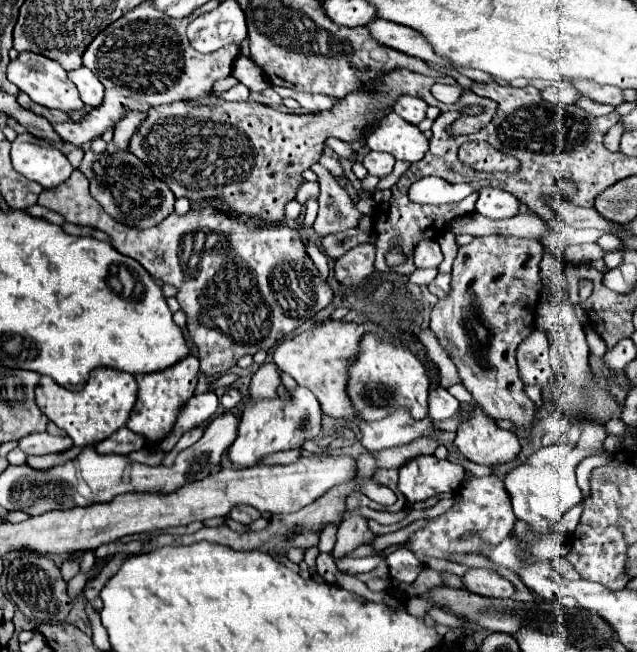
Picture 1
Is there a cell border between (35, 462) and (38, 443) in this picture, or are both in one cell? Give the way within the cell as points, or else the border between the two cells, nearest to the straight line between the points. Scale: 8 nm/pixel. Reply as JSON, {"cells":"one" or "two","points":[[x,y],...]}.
{"cells":"two","points":[[28,455],[45,455],[64,452],[65,450],[68,450],[69,448],[71,448],[71,446],[74,445]]}

